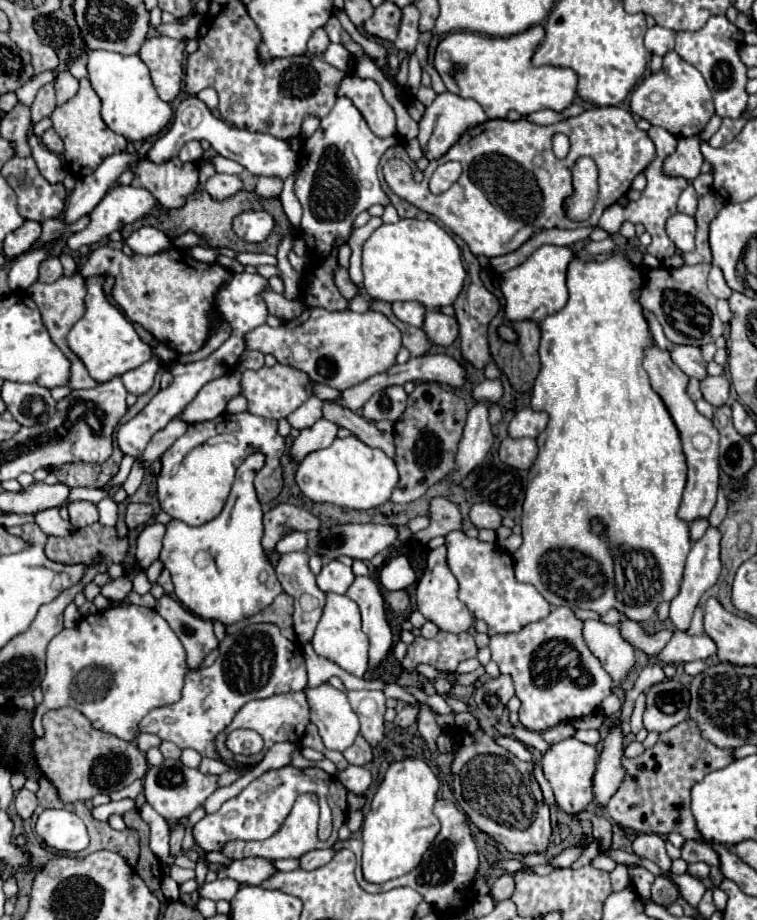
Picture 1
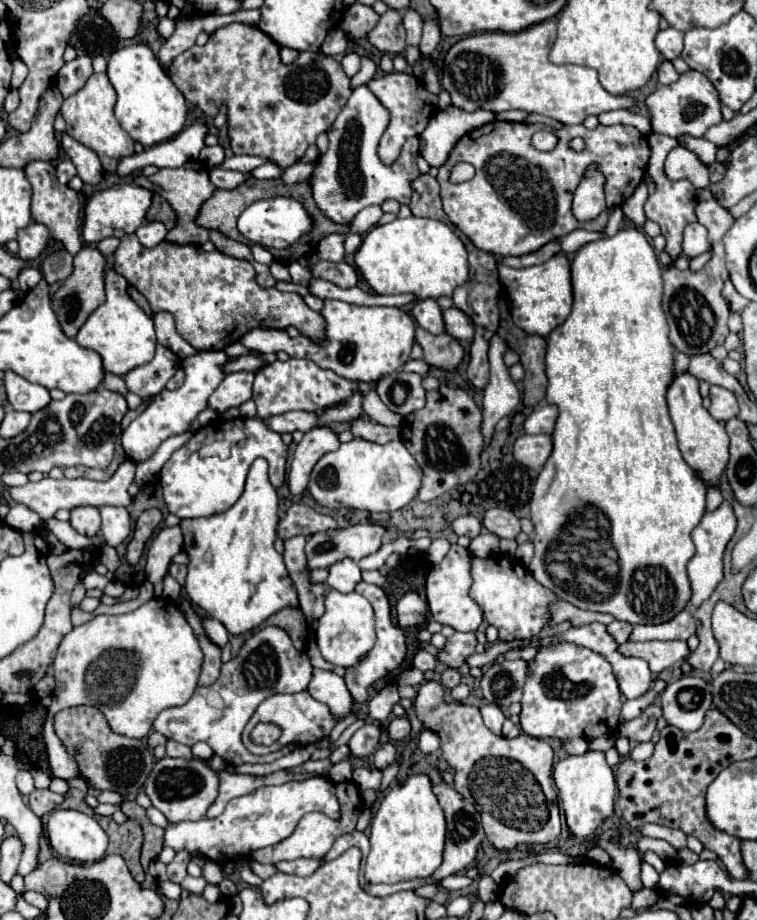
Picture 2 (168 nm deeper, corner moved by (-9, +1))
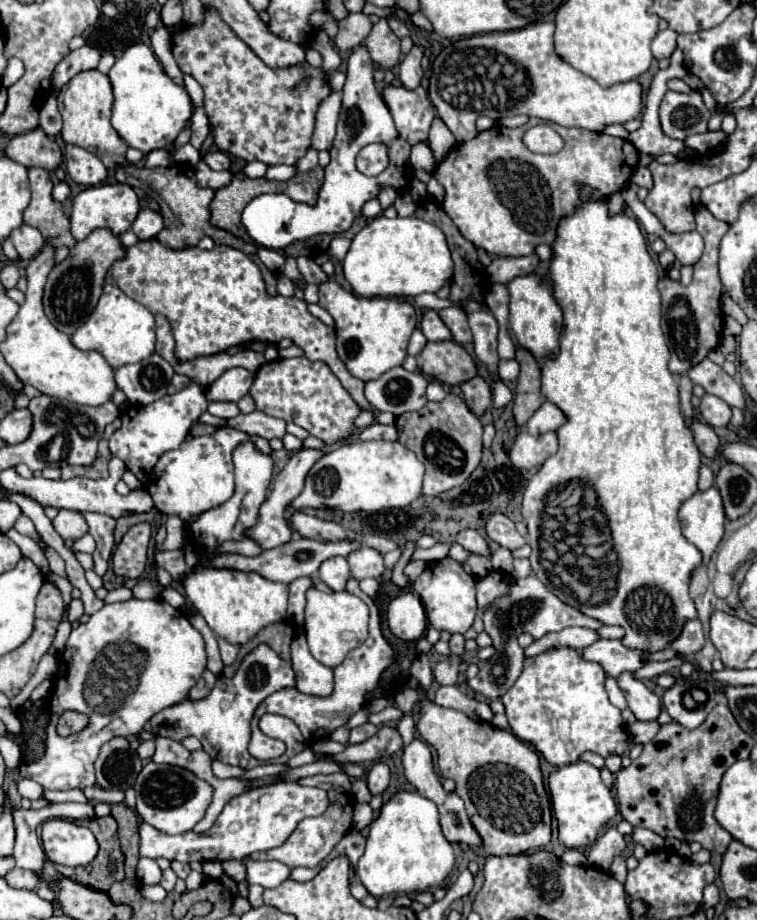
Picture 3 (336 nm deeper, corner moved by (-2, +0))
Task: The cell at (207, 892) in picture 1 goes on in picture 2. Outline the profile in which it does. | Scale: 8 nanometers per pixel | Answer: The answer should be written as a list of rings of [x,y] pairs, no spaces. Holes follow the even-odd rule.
[[[187,875],[185,881],[181,883],[181,887],[187,889],[189,893],[197,893],[197,895],[199,895],[199,893],[203,893],[203,889],[207,887],[207,881],[205,881],[203,877],[197,877],[197,879],[195,879],[195,877],[189,877],[189,875]]]

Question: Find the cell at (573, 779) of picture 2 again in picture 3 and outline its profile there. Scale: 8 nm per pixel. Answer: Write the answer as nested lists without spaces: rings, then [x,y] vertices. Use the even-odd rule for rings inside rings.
[[[574,762],[558,768],[550,774],[548,788],[552,796],[552,810],[558,820],[560,842],[566,848],[586,848],[594,844],[598,838],[598,830],[602,830],[618,812],[612,792],[600,778],[600,770],[588,762]]]

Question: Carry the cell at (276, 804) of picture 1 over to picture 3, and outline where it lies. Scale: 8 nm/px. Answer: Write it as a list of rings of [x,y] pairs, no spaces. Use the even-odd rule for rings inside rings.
[[[278,782],[272,786],[256,788],[250,792],[244,792],[236,798],[232,798],[214,826],[204,832],[184,832],[184,834],[164,834],[156,828],[150,828],[150,824],[140,822],[138,834],[140,834],[140,856],[146,858],[168,858],[168,860],[180,860],[180,862],[204,862],[204,860],[244,860],[252,852],[262,852],[270,848],[282,846],[288,836],[296,830],[298,822],[308,816],[320,816],[328,808],[328,796],[326,790],[302,786],[302,784],[288,784]]]

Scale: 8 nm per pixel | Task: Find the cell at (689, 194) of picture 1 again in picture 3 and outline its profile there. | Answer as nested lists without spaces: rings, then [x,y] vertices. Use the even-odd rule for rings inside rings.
[[[702,206],[696,208],[696,232],[704,238],[704,254],[698,264],[694,264],[694,280],[690,286],[682,286],[668,276],[658,282],[658,290],[662,294],[662,332],[666,336],[666,344],[670,348],[670,372],[672,374],[684,374],[694,364],[702,362],[710,350],[714,350],[720,342],[722,334],[722,308],[720,308],[720,296],[722,296],[722,284],[718,276],[718,246],[722,236],[728,232],[728,224],[722,220],[716,220],[710,216],[710,212]]]

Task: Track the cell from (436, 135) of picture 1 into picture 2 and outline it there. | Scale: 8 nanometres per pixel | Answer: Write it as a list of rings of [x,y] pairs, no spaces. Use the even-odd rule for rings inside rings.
[[[449,105],[447,109],[437,111],[429,119],[425,131],[419,135],[419,141],[421,141],[419,151],[431,167],[441,167],[449,157],[451,149],[455,147],[455,143],[463,135],[491,121],[495,121],[493,111],[477,109],[469,113],[465,109]]]

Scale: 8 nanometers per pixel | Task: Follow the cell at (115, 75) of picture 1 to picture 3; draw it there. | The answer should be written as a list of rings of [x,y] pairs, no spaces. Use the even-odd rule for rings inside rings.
[[[146,44],[130,46],[122,58],[116,60],[108,76],[114,88],[112,126],[126,144],[144,154],[156,148],[172,148],[176,136],[186,128],[186,122],[192,116],[192,102],[188,92],[174,84],[174,80],[164,72],[152,48]]]

